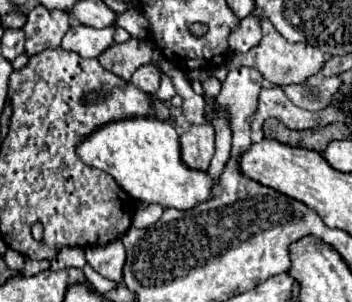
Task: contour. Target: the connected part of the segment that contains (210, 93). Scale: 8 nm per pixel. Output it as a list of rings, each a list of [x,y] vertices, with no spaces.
[[[208,77],[208,79],[202,83],[202,87],[204,87],[204,93],[206,93],[206,97],[214,99],[214,97],[220,93],[222,81],[220,81],[220,79],[216,79],[216,77]]]

